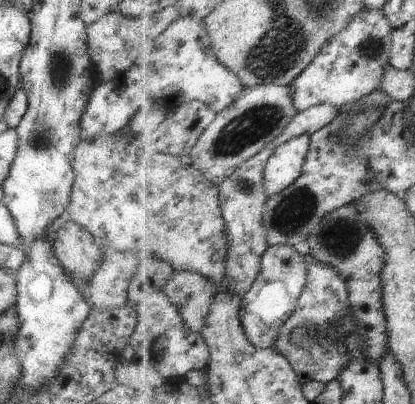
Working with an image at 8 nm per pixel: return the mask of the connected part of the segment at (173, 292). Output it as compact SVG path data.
M174 271L163 288L171 302L178 308L186 325L196 333L201 333L206 318L218 290L201 273Z

